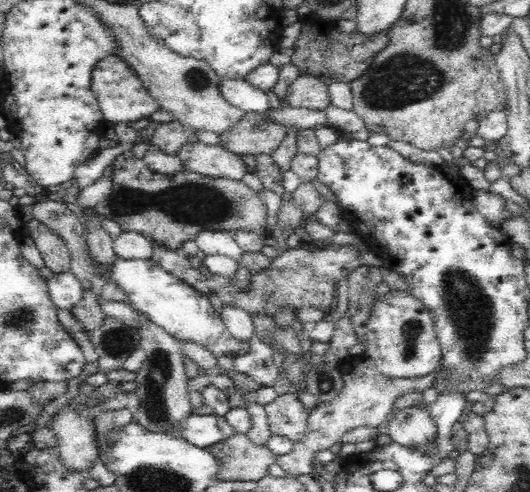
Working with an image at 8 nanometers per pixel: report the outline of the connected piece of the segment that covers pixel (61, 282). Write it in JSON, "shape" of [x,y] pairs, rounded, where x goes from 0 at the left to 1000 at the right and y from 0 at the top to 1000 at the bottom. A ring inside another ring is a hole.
{"shape":[[[136,553],[102,555],[98,565],[89,567],[89,573],[94,608],[109,630],[136,630],[160,593]]]}

